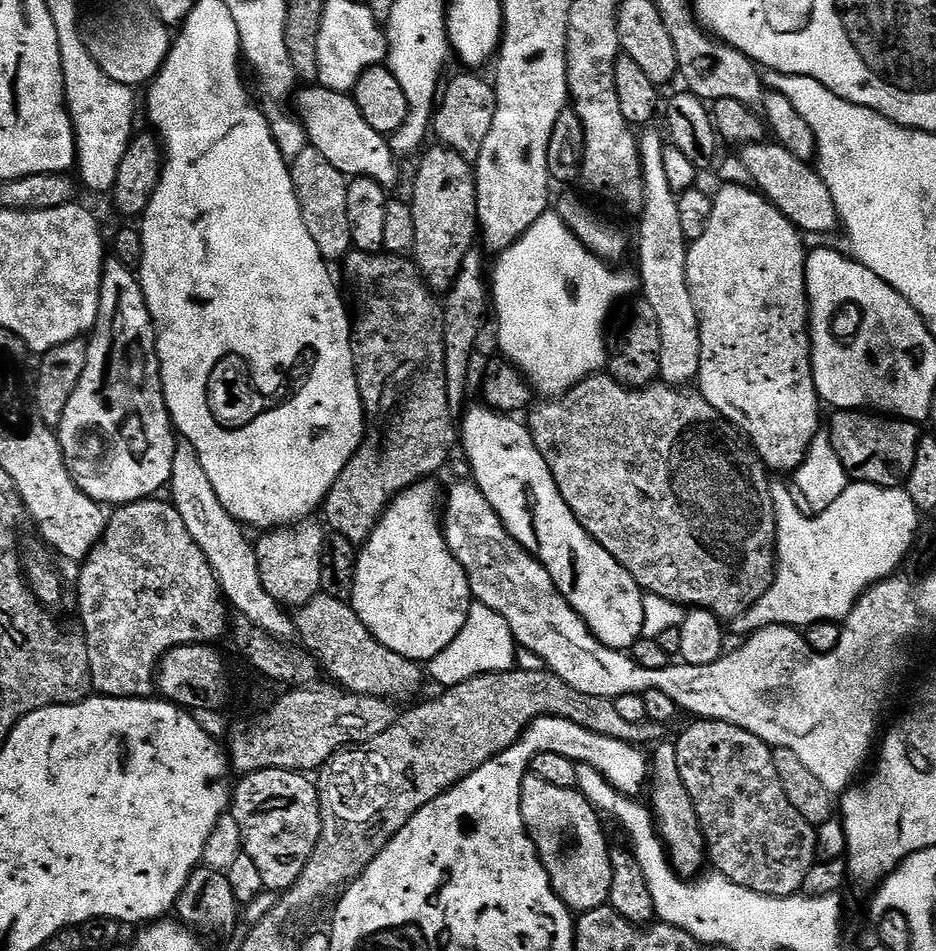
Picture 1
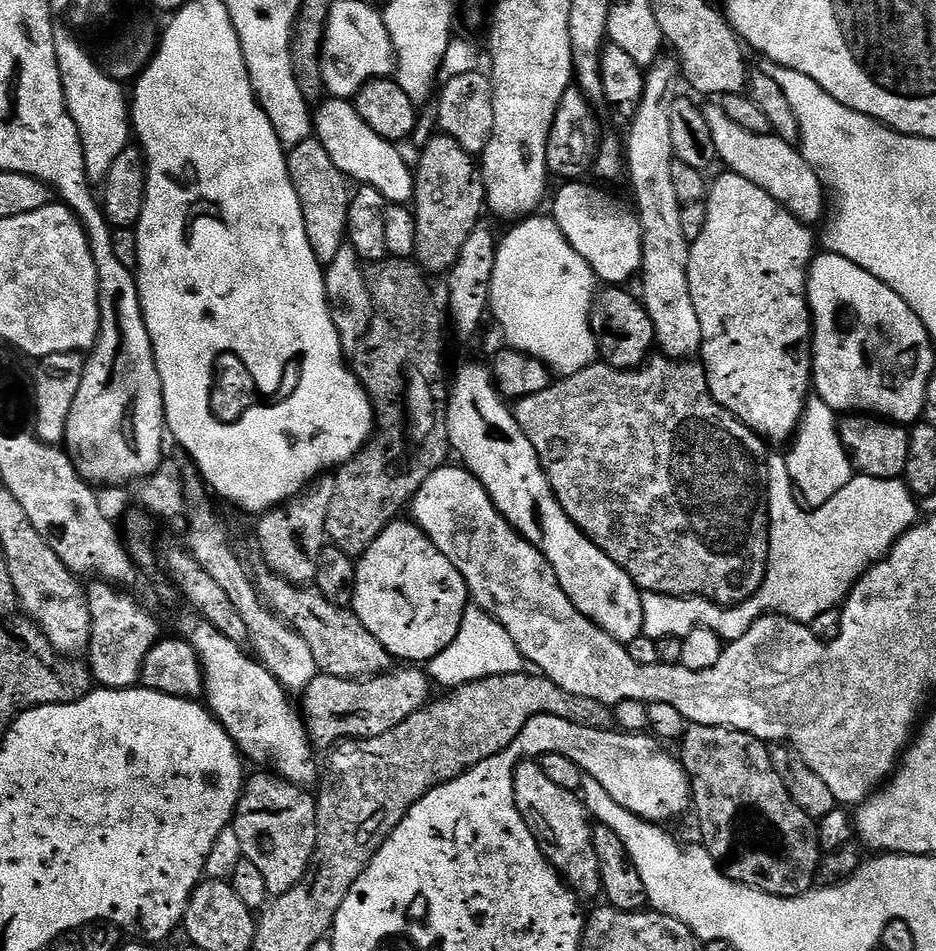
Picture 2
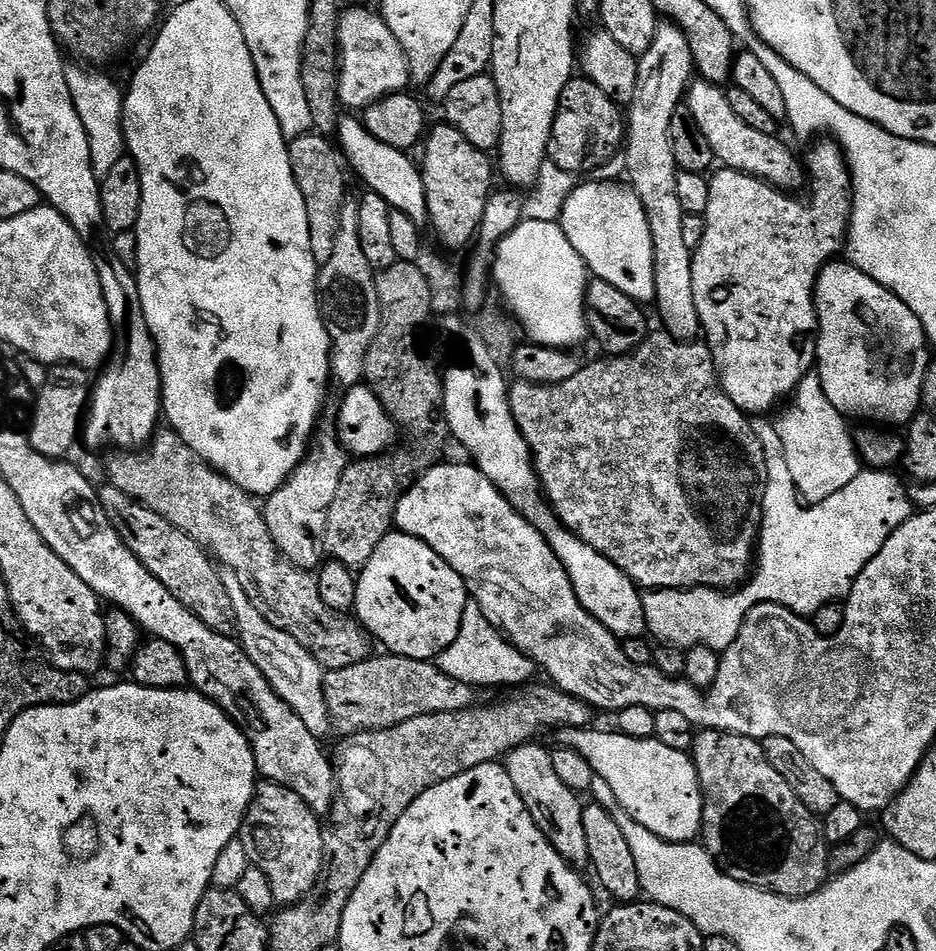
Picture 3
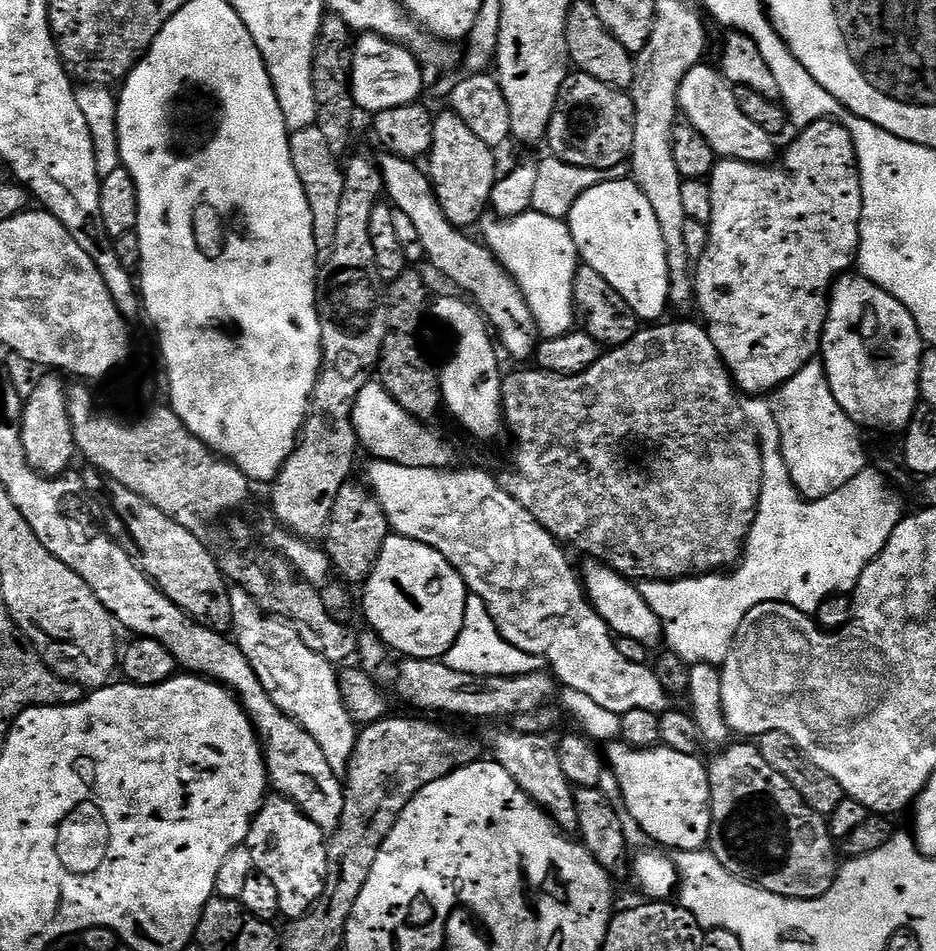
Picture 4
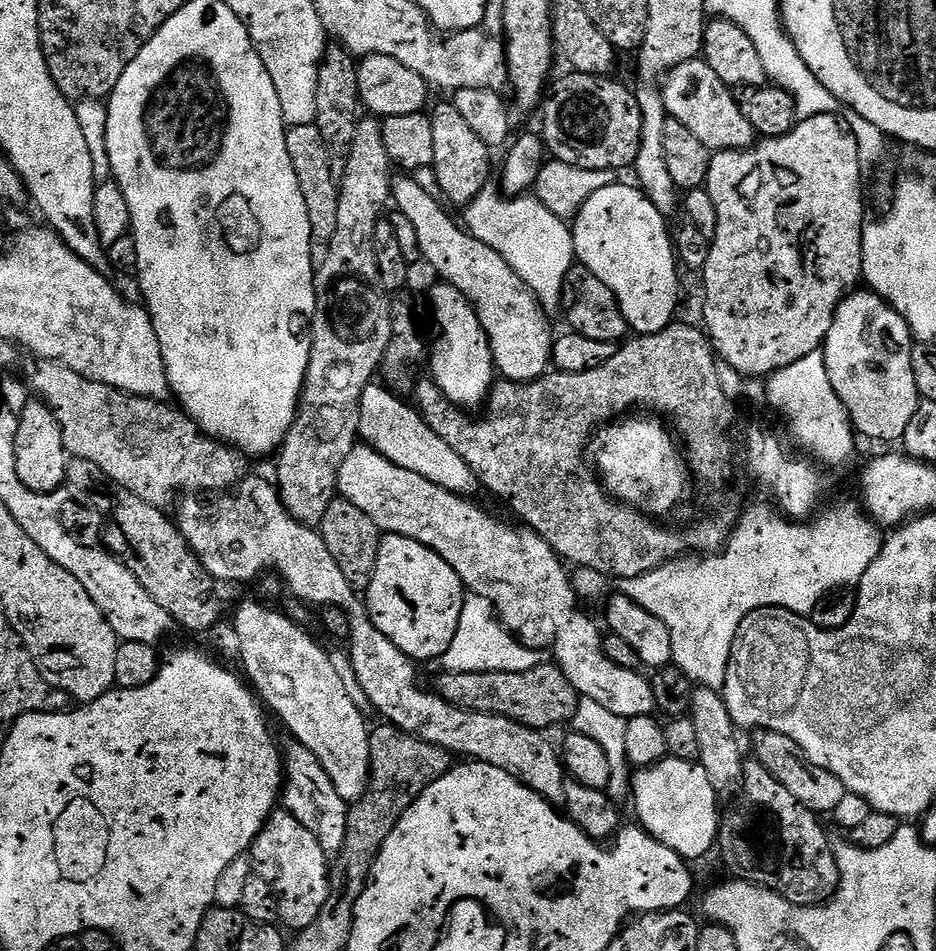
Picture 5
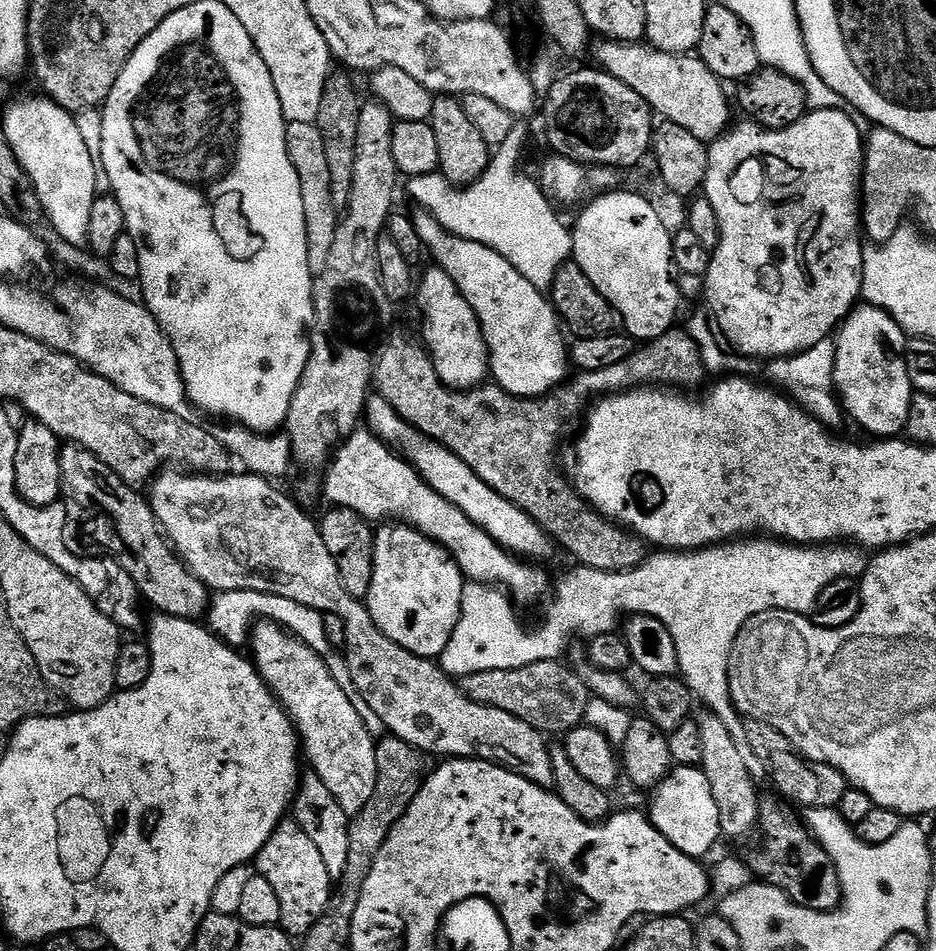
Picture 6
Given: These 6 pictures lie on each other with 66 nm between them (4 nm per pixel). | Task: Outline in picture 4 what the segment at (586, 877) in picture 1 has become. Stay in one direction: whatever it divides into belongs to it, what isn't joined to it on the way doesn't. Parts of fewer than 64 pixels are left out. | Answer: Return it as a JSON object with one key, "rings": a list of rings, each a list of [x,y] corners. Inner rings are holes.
{"rings":[[[509,730],[496,740],[491,755],[496,763],[518,782],[518,786],[537,806],[544,810],[557,825],[564,830],[575,829],[576,826],[576,798],[572,784],[562,774],[562,766],[558,763],[556,745],[549,737],[535,732],[518,732]]]}

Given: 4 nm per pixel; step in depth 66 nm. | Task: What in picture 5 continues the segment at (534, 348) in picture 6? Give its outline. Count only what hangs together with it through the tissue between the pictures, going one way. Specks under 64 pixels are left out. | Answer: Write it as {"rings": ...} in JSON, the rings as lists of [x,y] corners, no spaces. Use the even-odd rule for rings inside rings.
{"rings":[[[400,174],[393,179],[392,195],[395,207],[414,225],[423,263],[428,263],[443,283],[454,286],[474,306],[478,322],[482,322],[482,330],[488,335],[499,375],[505,380],[518,381],[545,375],[550,368],[554,331],[544,317],[545,308],[529,292],[522,278],[514,274],[506,258],[470,235],[457,221],[456,225],[448,217],[449,209],[433,193],[422,190],[411,175]]]}

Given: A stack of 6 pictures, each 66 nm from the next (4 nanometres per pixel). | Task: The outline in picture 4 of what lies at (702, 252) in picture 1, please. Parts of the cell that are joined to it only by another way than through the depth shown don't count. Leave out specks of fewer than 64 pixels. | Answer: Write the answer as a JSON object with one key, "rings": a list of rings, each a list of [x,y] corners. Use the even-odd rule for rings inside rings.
{"rings":[[[819,120],[803,129],[800,136],[784,152],[784,165],[775,168],[775,163],[752,164],[750,161],[717,159],[712,167],[712,175],[708,180],[710,186],[710,202],[714,202],[714,210],[708,223],[708,245],[706,254],[694,264],[694,304],[700,307],[703,323],[710,338],[724,359],[724,366],[732,383],[744,394],[771,394],[780,385],[786,383],[794,374],[798,374],[807,363],[817,359],[820,350],[820,339],[824,333],[824,319],[827,316],[827,300],[830,289],[837,279],[849,271],[848,268],[857,263],[860,246],[860,219],[862,218],[862,186],[860,171],[856,165],[856,151],[850,134],[835,120]]]}

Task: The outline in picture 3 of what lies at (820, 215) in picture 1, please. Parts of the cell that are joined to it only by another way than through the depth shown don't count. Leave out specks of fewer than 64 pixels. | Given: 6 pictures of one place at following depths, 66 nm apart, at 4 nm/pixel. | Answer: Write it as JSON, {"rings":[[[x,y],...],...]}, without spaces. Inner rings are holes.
{"rings":[[[697,79],[689,85],[686,107],[701,127],[702,134],[709,140],[717,161],[730,169],[738,170],[767,181],[781,191],[796,192],[806,182],[806,170],[797,156],[777,135],[759,133],[751,129],[730,107],[727,93],[719,86]]]}

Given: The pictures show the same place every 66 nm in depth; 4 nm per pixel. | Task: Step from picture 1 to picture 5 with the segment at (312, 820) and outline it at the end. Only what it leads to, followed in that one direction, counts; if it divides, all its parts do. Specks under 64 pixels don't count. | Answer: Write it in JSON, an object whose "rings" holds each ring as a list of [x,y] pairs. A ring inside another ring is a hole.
{"rings":[[[283,810],[273,811],[251,846],[250,859],[253,873],[274,886],[278,894],[279,923],[285,929],[299,930],[310,926],[310,922],[322,914],[322,906],[326,906],[328,897],[330,856],[318,846],[318,838],[314,838],[298,818]]]}

